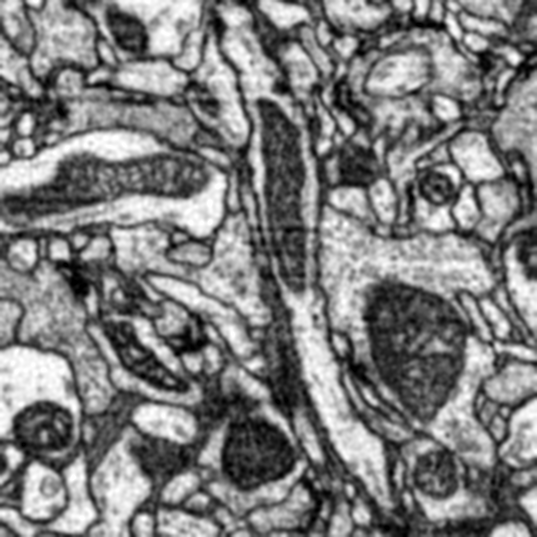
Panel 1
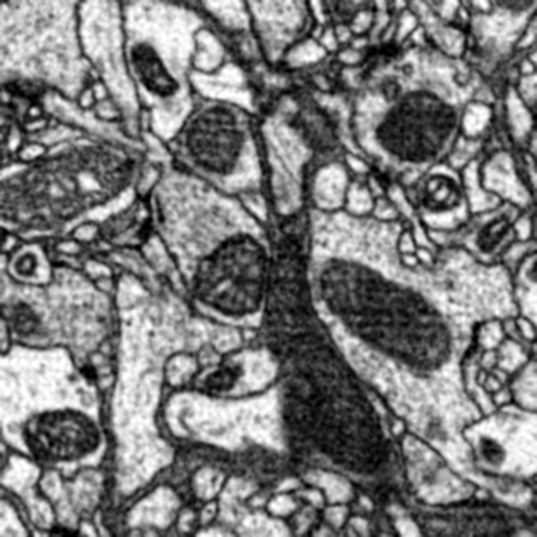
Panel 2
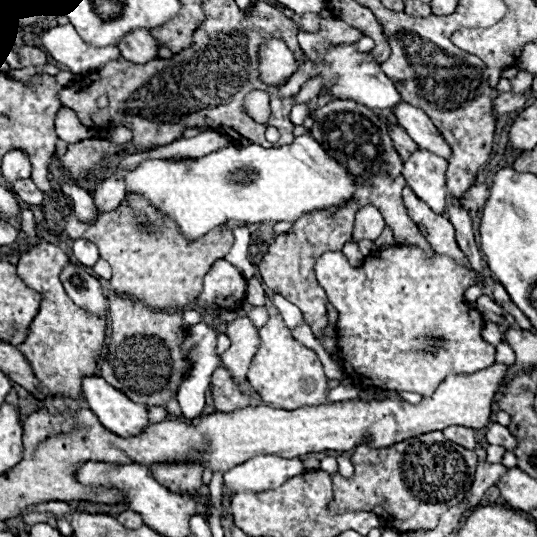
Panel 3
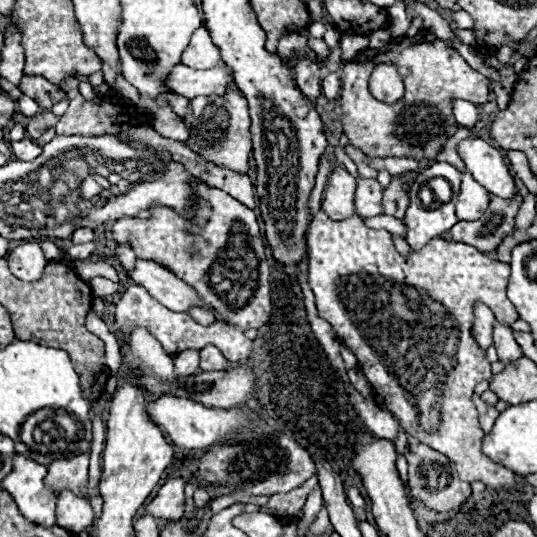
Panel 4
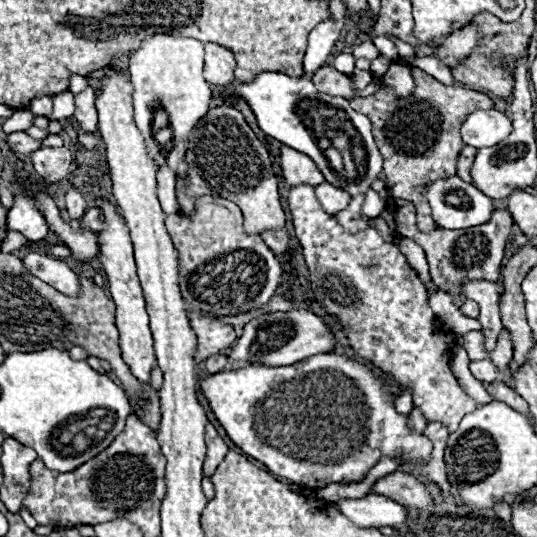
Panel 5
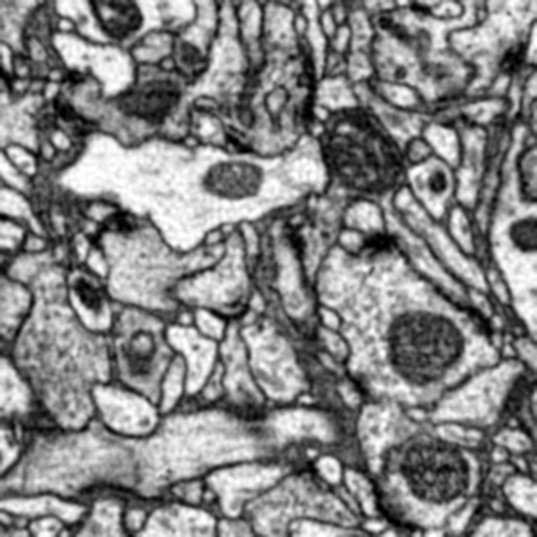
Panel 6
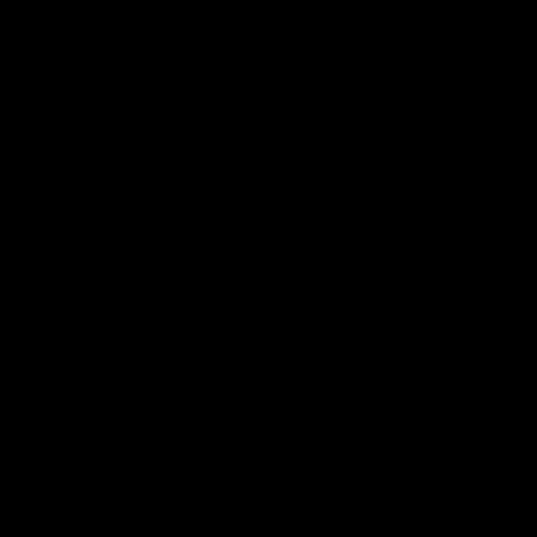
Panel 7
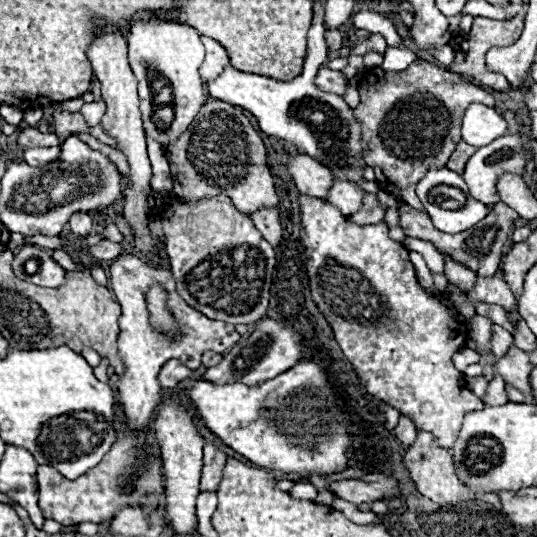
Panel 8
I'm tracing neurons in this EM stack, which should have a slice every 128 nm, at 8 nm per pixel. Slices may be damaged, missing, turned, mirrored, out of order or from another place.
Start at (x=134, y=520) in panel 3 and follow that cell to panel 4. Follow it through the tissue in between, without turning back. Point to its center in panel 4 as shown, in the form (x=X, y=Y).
(x=146, y=529)

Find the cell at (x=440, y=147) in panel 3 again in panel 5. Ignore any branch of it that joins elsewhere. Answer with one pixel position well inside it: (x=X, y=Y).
(x=534, y=217)

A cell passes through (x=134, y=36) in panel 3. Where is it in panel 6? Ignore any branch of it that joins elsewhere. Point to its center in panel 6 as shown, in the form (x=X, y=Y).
(x=156, y=47)

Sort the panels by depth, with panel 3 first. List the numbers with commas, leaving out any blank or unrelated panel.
3, 6, 1, 4, 2, 8, 5

